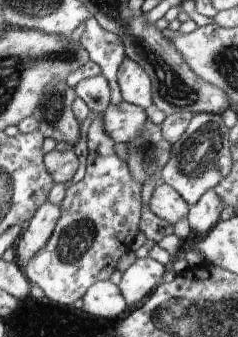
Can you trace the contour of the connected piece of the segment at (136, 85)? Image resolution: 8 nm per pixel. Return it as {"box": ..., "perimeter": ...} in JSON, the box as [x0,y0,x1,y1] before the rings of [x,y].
{"box":[117,57,153,108],"perimeter":[[[125,57],[117,71],[117,82],[124,100],[147,108],[153,104],[150,76],[132,58]]]}

